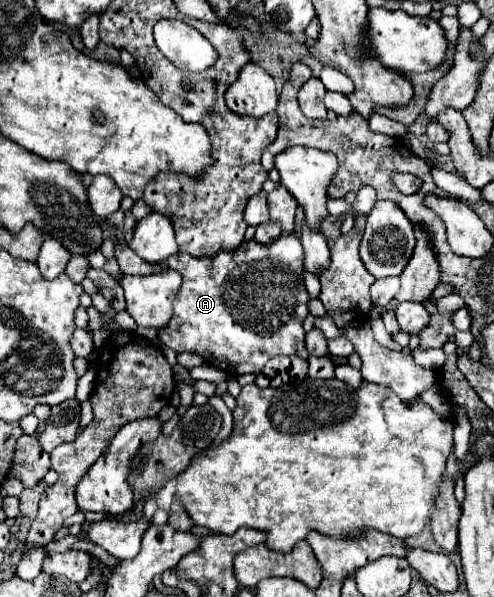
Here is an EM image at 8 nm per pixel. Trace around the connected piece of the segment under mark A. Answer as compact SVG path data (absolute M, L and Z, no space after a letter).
M294 233L280 235L270 245L262 245L254 239L242 241L240 247L232 251L218 251L214 257L192 257L188 253L176 253L170 255L164 263L144 263L128 245L116 245L116 261L124 275L152 275L170 267L182 275L184 281L180 287L180 297L174 301L174 315L158 333L162 343L176 353L198 353L208 365L222 369L228 375L258 375L266 361L276 355L298 355L308 359L302 321L308 315L310 295L304 287L304 249Z

